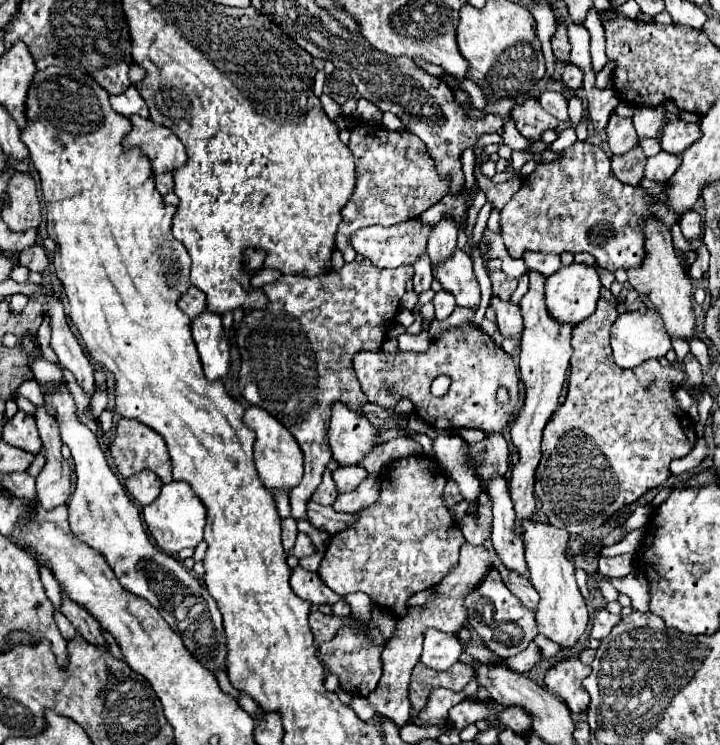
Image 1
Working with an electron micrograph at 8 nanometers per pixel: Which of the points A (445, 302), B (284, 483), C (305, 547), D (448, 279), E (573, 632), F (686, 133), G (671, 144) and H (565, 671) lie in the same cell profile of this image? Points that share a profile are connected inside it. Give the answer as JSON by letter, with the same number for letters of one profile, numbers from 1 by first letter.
{"A":1,"B":2,"C":3,"D":4,"E":5,"F":6,"G":6,"H":7}

